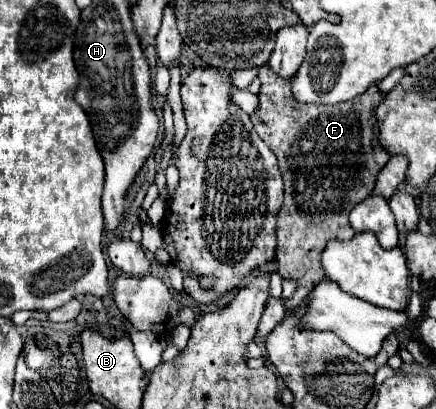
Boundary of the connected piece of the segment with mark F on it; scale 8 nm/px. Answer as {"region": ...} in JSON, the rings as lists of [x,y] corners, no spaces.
{"region":[[[268,65],[258,69],[258,77],[262,81],[258,93],[260,105],[250,117],[260,139],[276,155],[284,179],[284,205],[276,217],[276,263],[282,279],[296,281],[294,295],[284,299],[290,313],[300,307],[316,281],[326,279],[320,265],[324,245],[330,239],[348,241],[354,237],[348,215],[372,193],[376,175],[390,159],[378,143],[378,127],[374,119],[374,109],[384,95],[372,85],[362,97],[346,103],[300,105],[292,99],[290,79],[276,75]]]}

